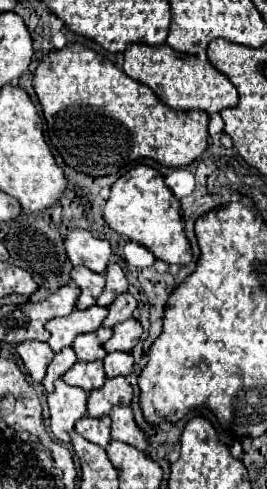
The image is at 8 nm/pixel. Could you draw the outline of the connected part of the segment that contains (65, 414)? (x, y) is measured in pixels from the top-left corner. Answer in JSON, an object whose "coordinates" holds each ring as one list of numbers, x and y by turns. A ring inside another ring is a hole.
{"coordinates":[[58,379,54,387,56,387,54,393,48,395,50,429,54,437,72,451,70,431,74,429,74,423,86,415,88,395,78,387,66,385,62,379]]}

